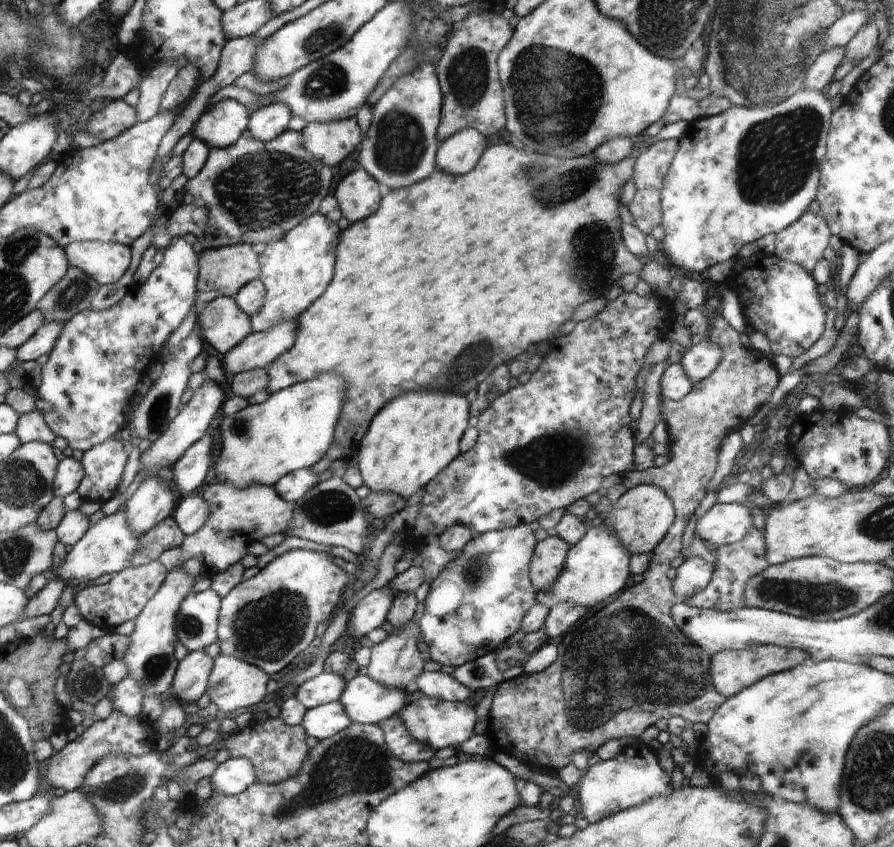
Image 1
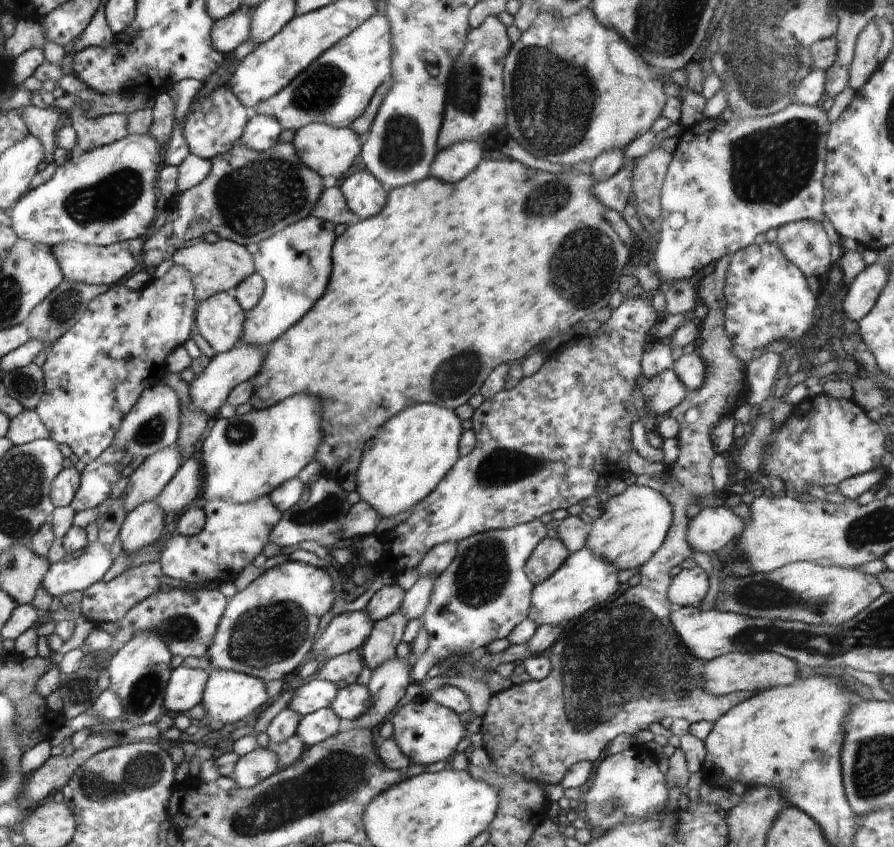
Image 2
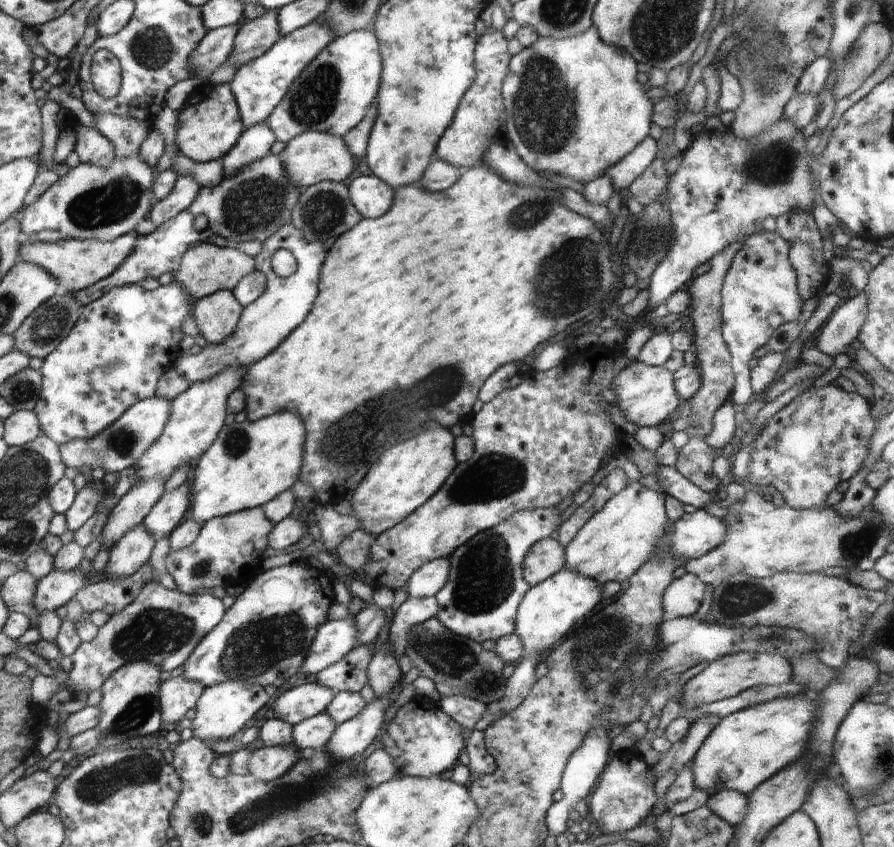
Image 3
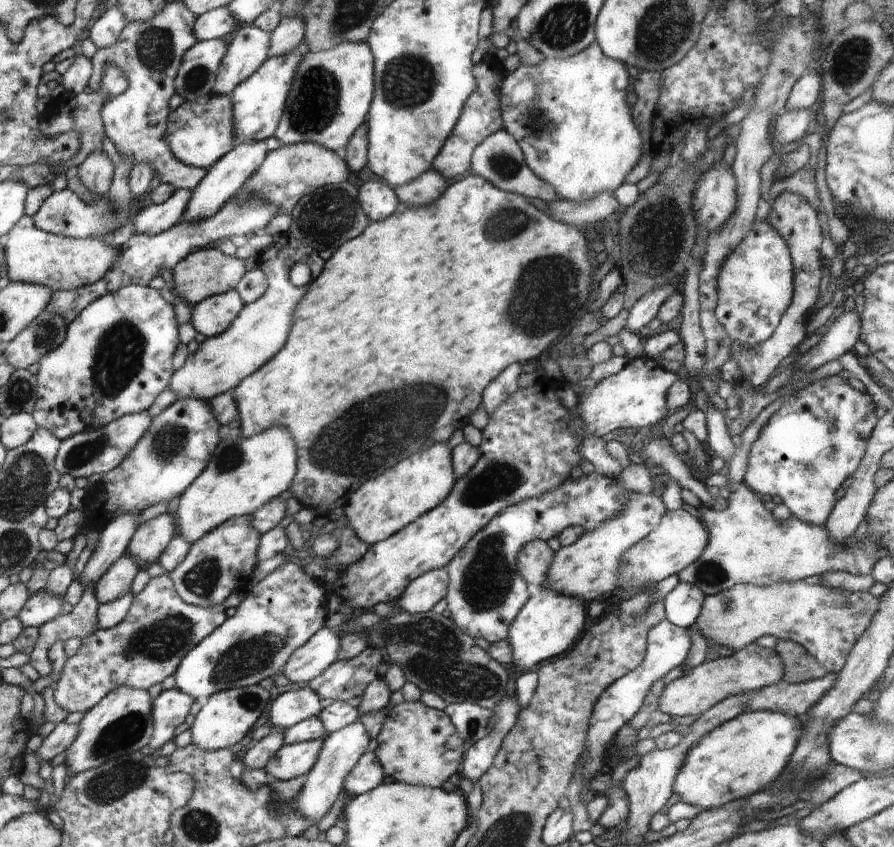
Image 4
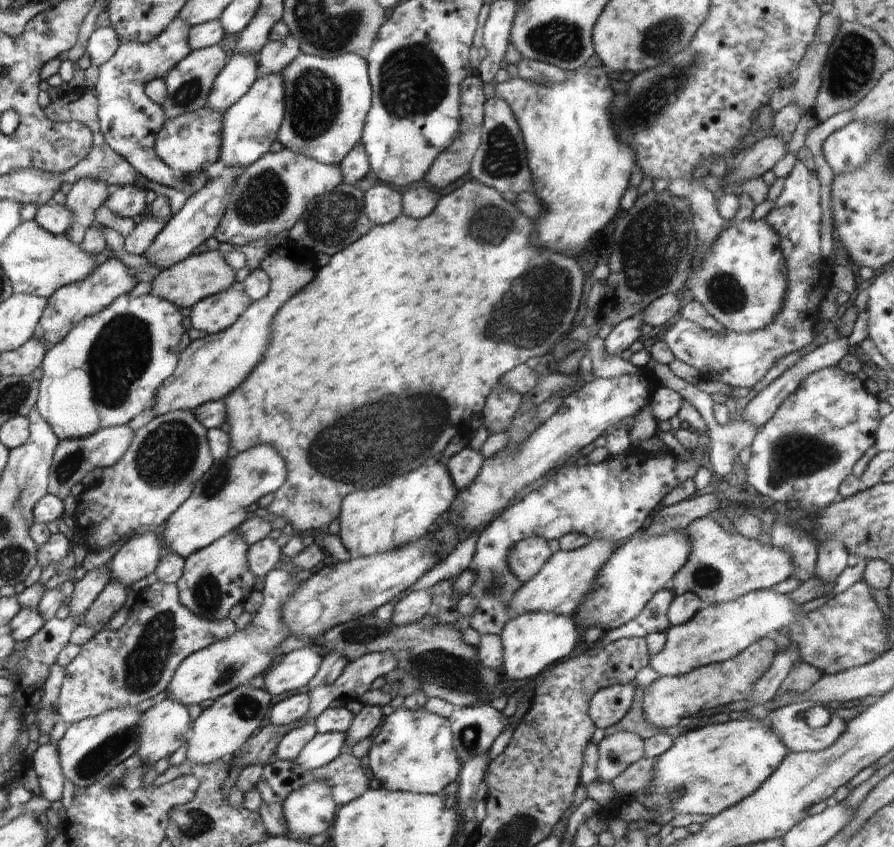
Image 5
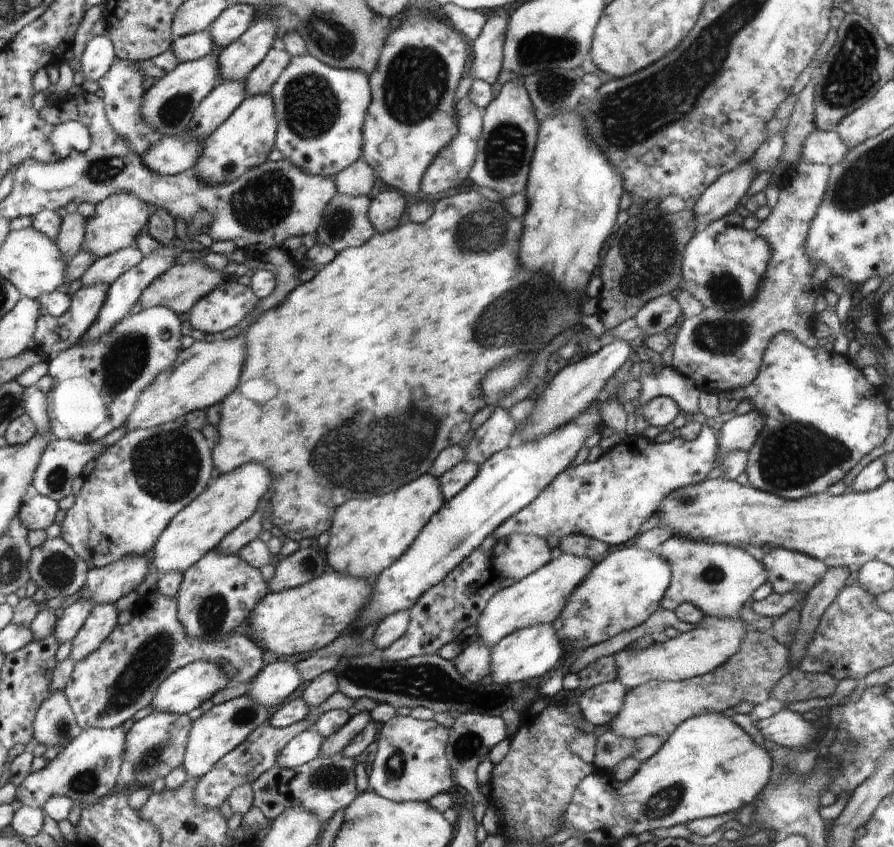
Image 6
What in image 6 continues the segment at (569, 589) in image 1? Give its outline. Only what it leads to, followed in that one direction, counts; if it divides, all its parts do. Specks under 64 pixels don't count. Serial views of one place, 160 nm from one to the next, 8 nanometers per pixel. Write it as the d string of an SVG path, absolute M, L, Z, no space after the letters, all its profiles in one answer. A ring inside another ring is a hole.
M535 625L505 636L491 648L491 665L488 677L491 682L508 684L528 682L532 678L551 674L564 660L566 651L550 625Z

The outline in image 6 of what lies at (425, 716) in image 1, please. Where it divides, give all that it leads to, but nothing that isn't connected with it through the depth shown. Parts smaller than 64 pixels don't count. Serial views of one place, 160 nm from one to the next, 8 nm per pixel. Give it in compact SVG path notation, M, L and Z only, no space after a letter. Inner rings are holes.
M395 715L383 723L378 733L378 749L371 763L369 787L385 799L396 802L427 802L454 786L453 770L445 755L449 730L436 721L415 719L411 715Z

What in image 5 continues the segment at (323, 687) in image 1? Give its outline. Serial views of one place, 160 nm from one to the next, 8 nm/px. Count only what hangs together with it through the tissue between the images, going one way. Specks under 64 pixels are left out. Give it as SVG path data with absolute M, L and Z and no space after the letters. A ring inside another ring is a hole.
M309 692L292 694L292 696L288 696L288 698L284 698L284 700L271 706L267 723L286 727L304 718L308 714L310 706Z

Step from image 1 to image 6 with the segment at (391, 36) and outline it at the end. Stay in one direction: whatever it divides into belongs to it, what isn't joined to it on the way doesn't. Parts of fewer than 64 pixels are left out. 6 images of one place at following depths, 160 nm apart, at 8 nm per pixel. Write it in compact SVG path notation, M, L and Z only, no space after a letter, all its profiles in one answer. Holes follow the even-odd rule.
M304 54L291 58L269 96L277 117L275 148L299 170L335 178L362 158L363 125L372 99L368 75L330 67Z

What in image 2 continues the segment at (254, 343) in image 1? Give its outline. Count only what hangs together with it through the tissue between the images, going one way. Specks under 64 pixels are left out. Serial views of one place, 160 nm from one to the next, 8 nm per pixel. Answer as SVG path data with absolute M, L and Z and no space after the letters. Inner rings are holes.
M240 344L231 351L216 353L202 374L191 382L188 396L192 408L207 414L208 420L216 419L220 407L230 398L230 391L240 383L252 380L260 372L264 357L265 352L262 345Z

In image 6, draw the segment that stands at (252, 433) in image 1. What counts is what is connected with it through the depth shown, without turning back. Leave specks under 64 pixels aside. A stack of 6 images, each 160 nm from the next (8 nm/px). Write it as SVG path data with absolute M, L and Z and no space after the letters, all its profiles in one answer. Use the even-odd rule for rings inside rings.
M247 463L233 472L220 474L202 495L178 512L162 532L150 559L153 570L160 575L168 572L187 572L205 555L216 550L240 524L254 515L260 499L270 494L271 483L271 476L266 472L266 468L257 463Z

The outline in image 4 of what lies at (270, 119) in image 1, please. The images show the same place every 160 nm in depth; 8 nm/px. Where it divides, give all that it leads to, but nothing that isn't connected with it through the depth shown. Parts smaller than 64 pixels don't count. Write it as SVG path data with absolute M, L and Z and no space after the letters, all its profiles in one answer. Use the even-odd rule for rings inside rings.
M254 140L253 142L236 144L232 148L232 151L228 152L219 163L208 169L207 177L192 192L192 198L190 198L190 202L188 202L186 212L184 212L182 218L190 220L190 222L198 222L202 218L214 216L224 206L224 202L232 200L234 194L239 192L242 186L254 176L256 170L263 165L268 152L265 140Z

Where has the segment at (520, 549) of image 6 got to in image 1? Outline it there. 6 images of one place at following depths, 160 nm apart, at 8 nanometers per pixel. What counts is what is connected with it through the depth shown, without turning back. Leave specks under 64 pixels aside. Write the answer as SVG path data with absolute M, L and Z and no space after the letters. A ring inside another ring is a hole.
M546 537L536 543L529 564L529 577L537 591L547 591L564 568L570 545L560 537Z

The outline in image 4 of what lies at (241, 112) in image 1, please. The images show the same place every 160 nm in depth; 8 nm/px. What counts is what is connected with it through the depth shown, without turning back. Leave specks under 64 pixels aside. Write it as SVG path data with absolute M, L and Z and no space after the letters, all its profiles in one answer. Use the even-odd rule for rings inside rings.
M210 92L198 100L183 100L168 120L168 148L189 166L210 169L236 145L231 96Z

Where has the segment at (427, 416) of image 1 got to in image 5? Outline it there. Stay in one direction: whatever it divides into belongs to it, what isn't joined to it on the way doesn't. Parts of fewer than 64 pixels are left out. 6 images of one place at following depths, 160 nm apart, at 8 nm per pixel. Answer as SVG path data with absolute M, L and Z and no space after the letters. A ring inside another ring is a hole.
M440 461L422 464L372 490L350 492L341 504L340 540L352 555L361 556L390 552L408 542L416 542L435 531L457 494L447 466Z

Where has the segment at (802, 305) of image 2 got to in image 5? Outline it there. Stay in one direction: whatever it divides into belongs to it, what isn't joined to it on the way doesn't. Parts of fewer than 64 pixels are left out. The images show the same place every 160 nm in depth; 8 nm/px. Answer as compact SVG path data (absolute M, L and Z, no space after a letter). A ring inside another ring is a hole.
M765 219L726 222L718 238L700 254L700 260L693 258L694 270L687 287L724 329L756 332L774 322L788 292L788 276L780 238Z

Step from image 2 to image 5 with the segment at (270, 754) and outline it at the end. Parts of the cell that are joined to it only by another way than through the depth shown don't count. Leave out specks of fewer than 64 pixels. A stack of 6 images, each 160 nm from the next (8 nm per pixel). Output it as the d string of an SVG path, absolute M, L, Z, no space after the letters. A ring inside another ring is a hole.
M317 733L298 754L294 764L302 770L316 771L335 760L346 749L346 734Z

